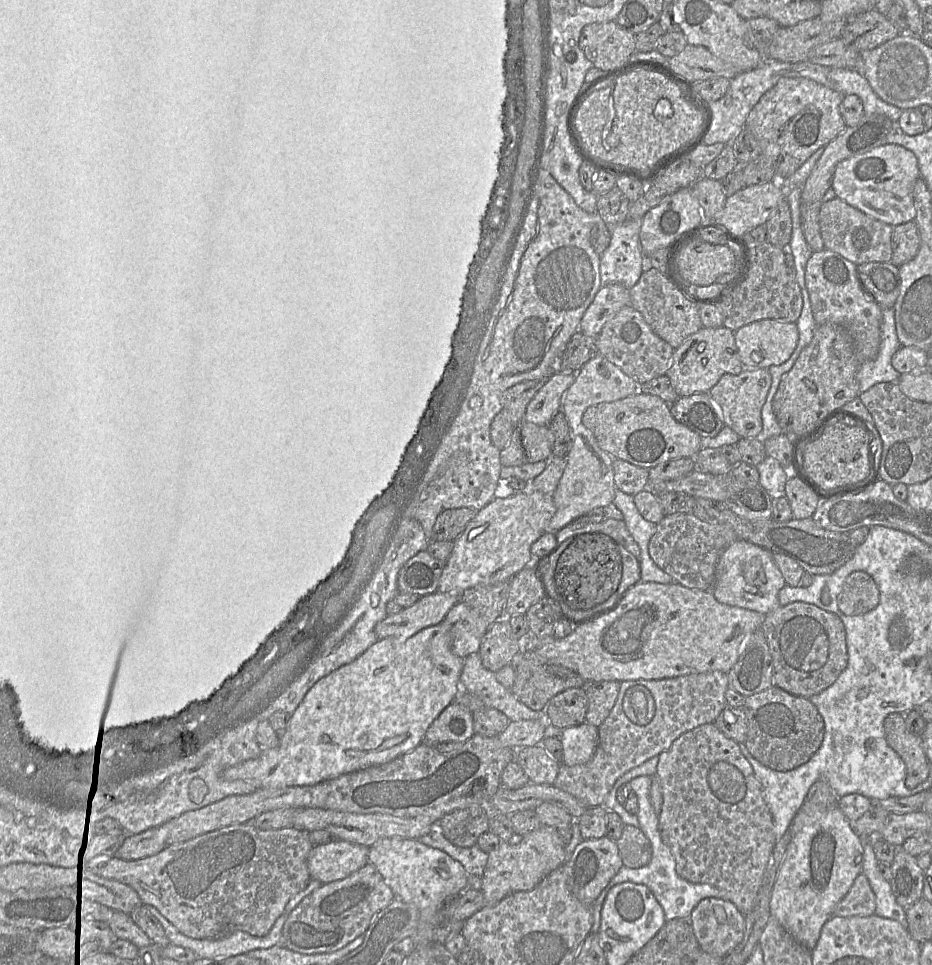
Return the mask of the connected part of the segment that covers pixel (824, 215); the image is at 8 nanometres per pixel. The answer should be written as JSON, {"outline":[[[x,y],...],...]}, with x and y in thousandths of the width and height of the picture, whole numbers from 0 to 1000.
{"outline":[[[899,204],[881,211],[879,233],[885,257],[915,274],[921,276],[937,272],[955,273],[958,234],[930,224]]]}

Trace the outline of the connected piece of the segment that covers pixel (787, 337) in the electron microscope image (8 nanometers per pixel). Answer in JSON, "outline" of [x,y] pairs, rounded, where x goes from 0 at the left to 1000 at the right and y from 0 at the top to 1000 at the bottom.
{"outline":[[[819,331],[788,344],[793,371],[803,383],[843,375],[853,364],[857,343],[854,334]]]}

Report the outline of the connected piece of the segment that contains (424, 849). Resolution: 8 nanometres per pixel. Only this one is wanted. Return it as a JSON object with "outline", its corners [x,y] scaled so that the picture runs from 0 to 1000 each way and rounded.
{"outline":[[[411,868],[396,878],[395,893],[403,898],[424,930],[448,941],[448,960],[440,970],[444,983],[465,975],[466,963],[476,956],[474,939],[485,938],[490,928],[502,921],[502,906],[497,896],[474,881],[458,877],[448,869]]]}

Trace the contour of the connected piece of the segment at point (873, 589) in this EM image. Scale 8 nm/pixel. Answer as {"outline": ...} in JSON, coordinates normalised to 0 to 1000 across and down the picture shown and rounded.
{"outline":[[[916,592],[907,600],[898,619],[907,637],[924,637],[936,633],[944,623],[944,612],[938,600],[926,592]]]}

